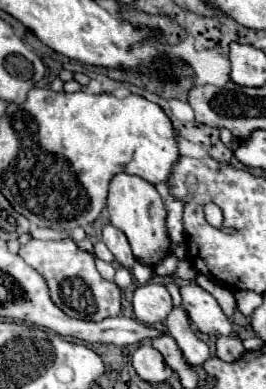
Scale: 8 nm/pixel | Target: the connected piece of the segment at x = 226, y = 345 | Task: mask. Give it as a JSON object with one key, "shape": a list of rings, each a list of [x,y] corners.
{"shape":[[[233,333],[233,335],[227,335],[227,337],[223,337],[223,335],[217,337],[217,351],[215,353],[217,353],[217,357],[221,361],[233,363],[233,361],[237,361],[245,353],[245,349],[241,345],[239,335]]]}

